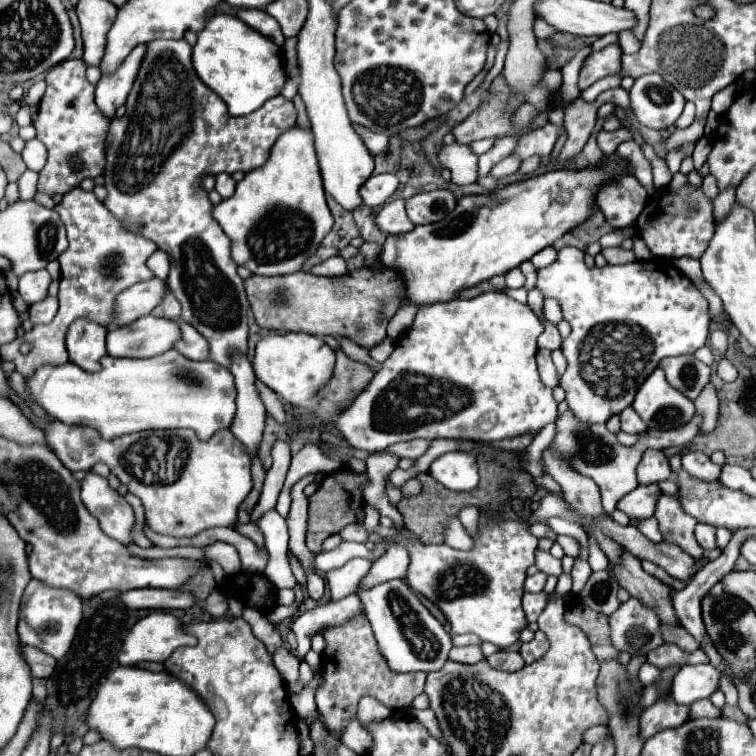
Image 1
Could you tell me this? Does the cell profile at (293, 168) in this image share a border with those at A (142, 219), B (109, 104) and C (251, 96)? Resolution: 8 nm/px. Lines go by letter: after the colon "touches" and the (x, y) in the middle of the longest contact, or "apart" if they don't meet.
A: touches (225, 234)
B: apart
C: apart

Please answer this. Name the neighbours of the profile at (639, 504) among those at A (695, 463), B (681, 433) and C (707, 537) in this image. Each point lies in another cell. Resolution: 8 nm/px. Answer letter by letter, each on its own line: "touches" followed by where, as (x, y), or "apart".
A: apart
B: touches (625, 494)
C: apart

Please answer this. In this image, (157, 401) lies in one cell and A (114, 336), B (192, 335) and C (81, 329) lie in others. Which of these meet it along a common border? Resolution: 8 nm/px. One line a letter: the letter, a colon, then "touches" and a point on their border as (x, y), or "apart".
A: touches (137, 357)
B: touches (189, 358)
C: touches (86, 370)

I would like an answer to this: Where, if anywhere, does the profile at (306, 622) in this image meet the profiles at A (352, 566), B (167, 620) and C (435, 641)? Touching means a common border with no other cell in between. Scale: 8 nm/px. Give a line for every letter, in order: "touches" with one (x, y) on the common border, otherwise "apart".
A: touches (342, 598)
B: apart
C: touches (360, 602)

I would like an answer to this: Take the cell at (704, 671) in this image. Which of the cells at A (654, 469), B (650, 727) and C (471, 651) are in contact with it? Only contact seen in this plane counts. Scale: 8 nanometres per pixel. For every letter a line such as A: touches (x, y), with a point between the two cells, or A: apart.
A: apart
B: touches (677, 703)
C: apart

